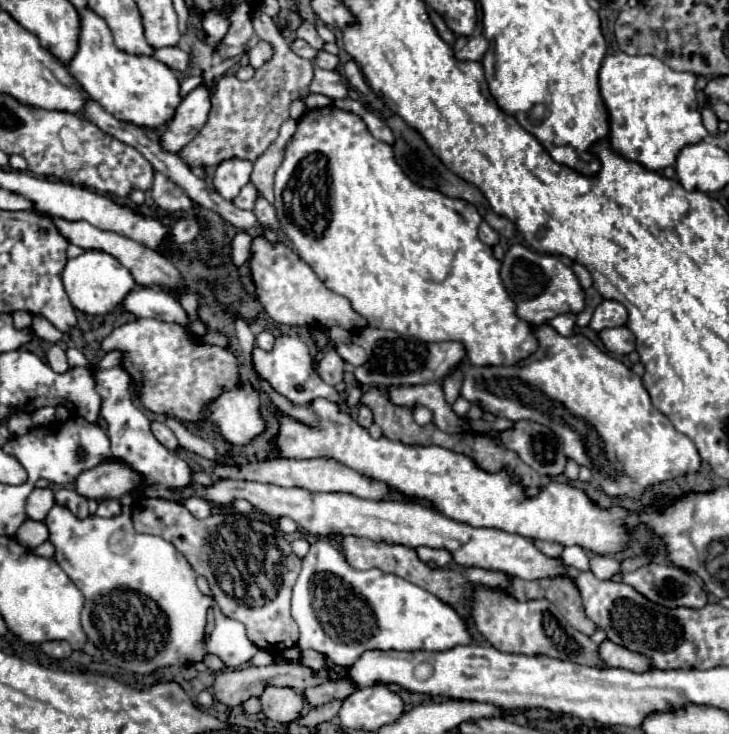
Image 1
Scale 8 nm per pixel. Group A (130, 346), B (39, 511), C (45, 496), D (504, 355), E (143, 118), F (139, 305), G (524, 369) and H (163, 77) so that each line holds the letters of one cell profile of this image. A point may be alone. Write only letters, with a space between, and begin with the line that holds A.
A
B C
D
E H
F
G

